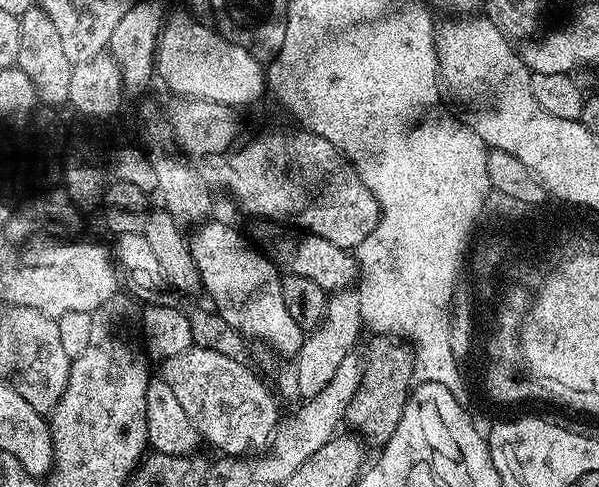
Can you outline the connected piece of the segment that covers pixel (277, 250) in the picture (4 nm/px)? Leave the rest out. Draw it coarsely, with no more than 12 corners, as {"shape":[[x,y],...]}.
{"shape":[[259,224],[259,249],[327,292],[357,285],[353,251],[307,232]]}

